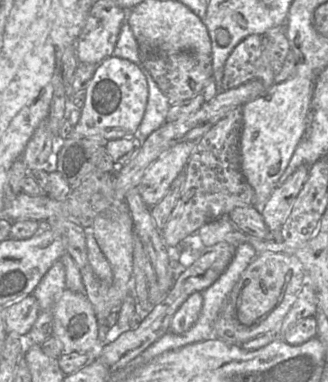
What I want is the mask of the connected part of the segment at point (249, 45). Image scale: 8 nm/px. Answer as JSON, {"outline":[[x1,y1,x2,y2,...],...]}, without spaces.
{"outline":[[252,34,231,52,224,65,221,88,236,88,254,78,256,61,260,56,261,36]]}

